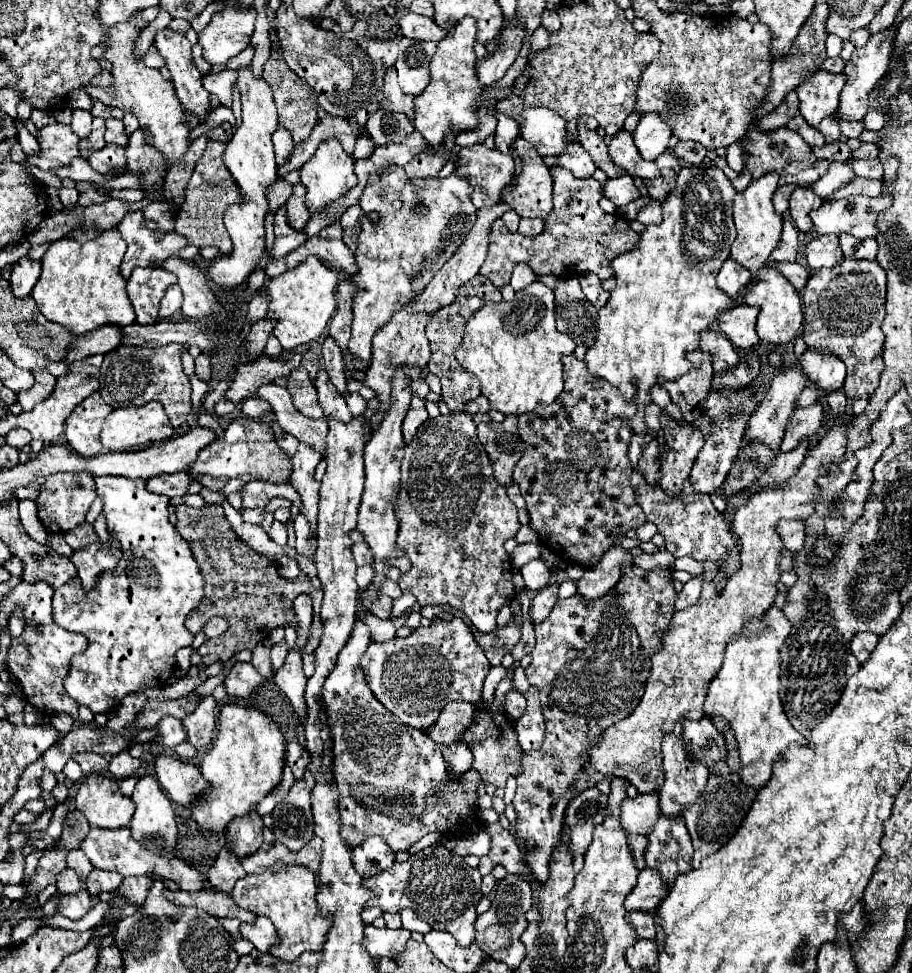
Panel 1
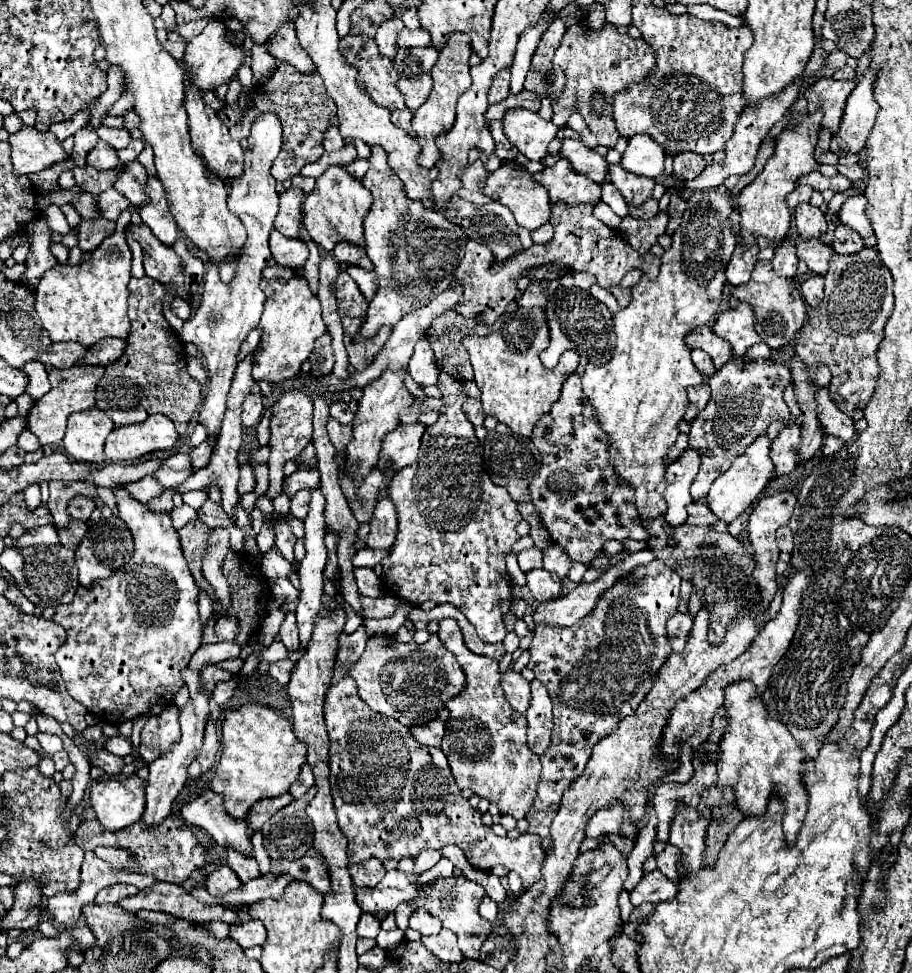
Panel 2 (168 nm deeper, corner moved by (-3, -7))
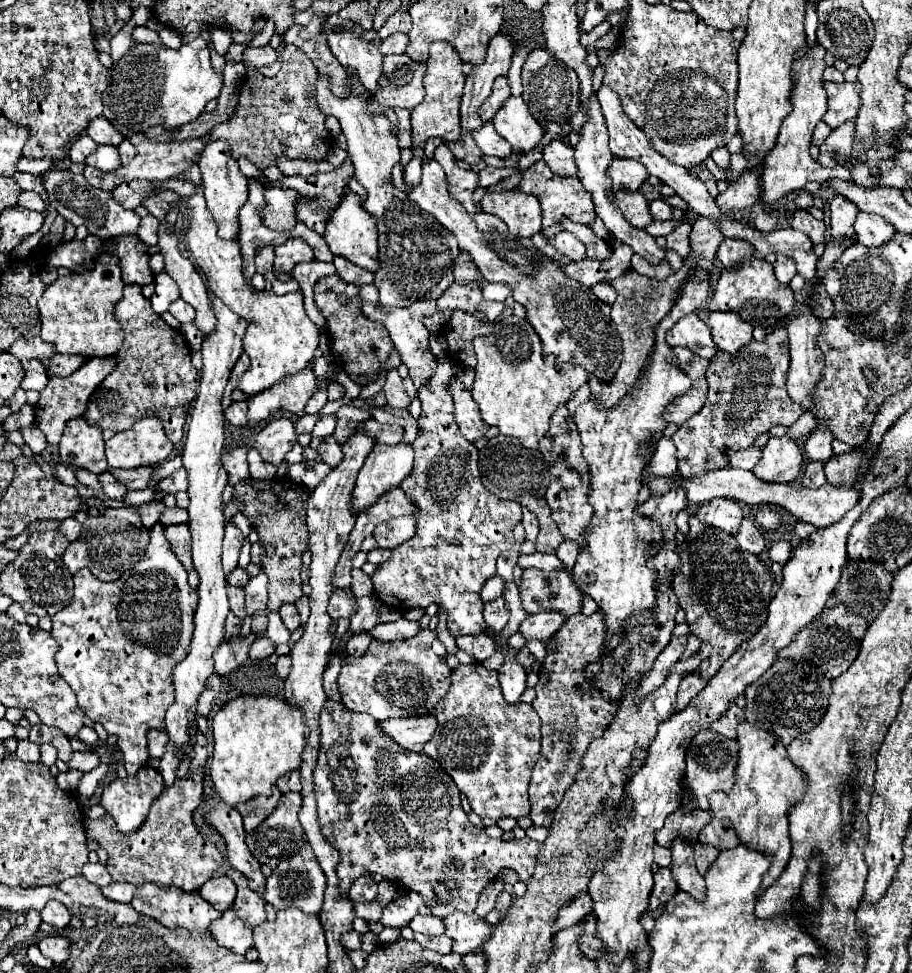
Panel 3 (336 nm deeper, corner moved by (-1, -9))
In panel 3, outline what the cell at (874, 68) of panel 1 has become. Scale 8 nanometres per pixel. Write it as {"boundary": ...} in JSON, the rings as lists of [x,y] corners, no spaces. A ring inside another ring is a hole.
{"boundary":[[[843,123],[839,129],[835,129],[819,147],[819,163],[823,167],[837,167],[843,165],[851,157],[851,147],[855,141],[855,123]]]}

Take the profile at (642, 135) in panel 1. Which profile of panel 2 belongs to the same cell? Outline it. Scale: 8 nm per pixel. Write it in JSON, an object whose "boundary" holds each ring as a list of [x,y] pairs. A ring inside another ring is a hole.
{"boundary":[[[633,135],[619,165],[635,175],[659,177],[663,173],[663,159],[665,153],[659,143],[651,141],[647,135]]]}

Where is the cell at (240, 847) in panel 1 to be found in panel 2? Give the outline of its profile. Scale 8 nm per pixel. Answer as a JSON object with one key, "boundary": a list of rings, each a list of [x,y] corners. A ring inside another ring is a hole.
{"boundary":[[[227,849],[227,865],[237,873],[241,883],[247,883],[249,879],[259,877],[259,867],[253,857],[243,857],[235,849]]]}

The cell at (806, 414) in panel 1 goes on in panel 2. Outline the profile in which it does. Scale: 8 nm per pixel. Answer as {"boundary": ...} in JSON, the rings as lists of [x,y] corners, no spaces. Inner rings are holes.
{"boundary":[[[795,423],[789,427],[783,427],[781,433],[777,433],[769,451],[769,457],[775,465],[777,475],[785,475],[797,469],[797,465],[801,463],[799,443],[801,443],[801,427]]]}

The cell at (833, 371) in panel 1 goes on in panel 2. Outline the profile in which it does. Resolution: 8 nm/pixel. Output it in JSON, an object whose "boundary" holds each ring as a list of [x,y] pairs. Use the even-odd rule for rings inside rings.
{"boundary":[[[821,389],[817,391],[817,413],[819,413],[819,419],[821,419],[821,425],[823,429],[841,439],[843,443],[851,443],[851,439],[855,437],[855,427],[853,427],[853,421],[843,415],[843,411],[835,405],[835,401],[831,401],[827,389]]]}

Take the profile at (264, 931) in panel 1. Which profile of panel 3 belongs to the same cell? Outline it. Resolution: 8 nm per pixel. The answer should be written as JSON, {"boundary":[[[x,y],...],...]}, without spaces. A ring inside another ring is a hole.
{"boundary":[[[227,909],[223,917],[209,927],[209,931],[221,947],[231,949],[233,953],[245,955],[253,947],[253,929],[245,927],[233,909]]]}

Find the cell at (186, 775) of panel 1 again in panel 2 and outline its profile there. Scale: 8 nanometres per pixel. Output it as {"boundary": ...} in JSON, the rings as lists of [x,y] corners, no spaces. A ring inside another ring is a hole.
{"boundary":[[[211,789],[205,791],[205,801],[191,801],[183,805],[181,817],[191,825],[203,827],[221,847],[231,847],[247,857],[253,857],[251,835],[245,819],[229,817],[223,807],[223,797]]]}

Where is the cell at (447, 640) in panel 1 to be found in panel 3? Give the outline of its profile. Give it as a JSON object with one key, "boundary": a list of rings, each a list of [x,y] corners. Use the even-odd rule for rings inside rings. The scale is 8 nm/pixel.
{"boundary":[[[423,629],[405,641],[385,643],[375,639],[361,657],[347,655],[339,673],[339,693],[345,707],[369,713],[377,721],[429,715],[451,687],[451,669],[439,655],[425,647],[425,633],[431,631]]]}

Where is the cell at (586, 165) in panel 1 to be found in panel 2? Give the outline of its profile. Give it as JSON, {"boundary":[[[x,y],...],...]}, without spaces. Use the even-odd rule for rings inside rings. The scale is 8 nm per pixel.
{"boundary":[[[559,159],[553,167],[545,167],[543,171],[535,173],[533,179],[549,191],[551,205],[597,205],[601,201],[601,185],[589,181],[581,173],[575,173],[563,159]]]}

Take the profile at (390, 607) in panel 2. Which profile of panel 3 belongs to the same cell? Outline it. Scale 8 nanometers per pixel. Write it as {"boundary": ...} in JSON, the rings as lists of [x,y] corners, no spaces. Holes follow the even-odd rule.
{"boundary":[[[351,589],[335,591],[335,595],[329,601],[329,615],[333,619],[351,619],[353,613],[357,613],[357,599],[351,593]]]}

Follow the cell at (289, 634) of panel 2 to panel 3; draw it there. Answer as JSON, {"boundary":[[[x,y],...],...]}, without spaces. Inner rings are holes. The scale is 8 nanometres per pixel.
{"boundary":[[[281,605],[279,615],[281,615],[281,619],[283,619],[283,625],[285,625],[289,631],[299,629],[299,613],[297,613],[295,605]]]}

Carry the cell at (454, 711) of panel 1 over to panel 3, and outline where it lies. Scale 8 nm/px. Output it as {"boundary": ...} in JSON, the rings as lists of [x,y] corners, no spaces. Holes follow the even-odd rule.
{"boundary":[[[433,715],[411,717],[411,719],[387,719],[379,723],[379,729],[393,737],[401,747],[409,751],[423,751],[423,745],[431,739],[437,729],[437,719]]]}

